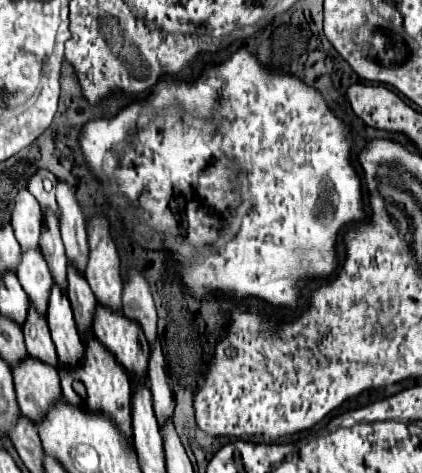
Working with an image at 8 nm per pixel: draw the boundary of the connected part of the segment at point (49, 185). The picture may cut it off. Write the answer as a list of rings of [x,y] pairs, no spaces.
[[[37,170],[29,180],[29,192],[39,202],[41,212],[45,214],[47,210],[53,210],[59,218],[59,206],[55,200],[55,186],[57,186],[57,178],[47,170]]]

